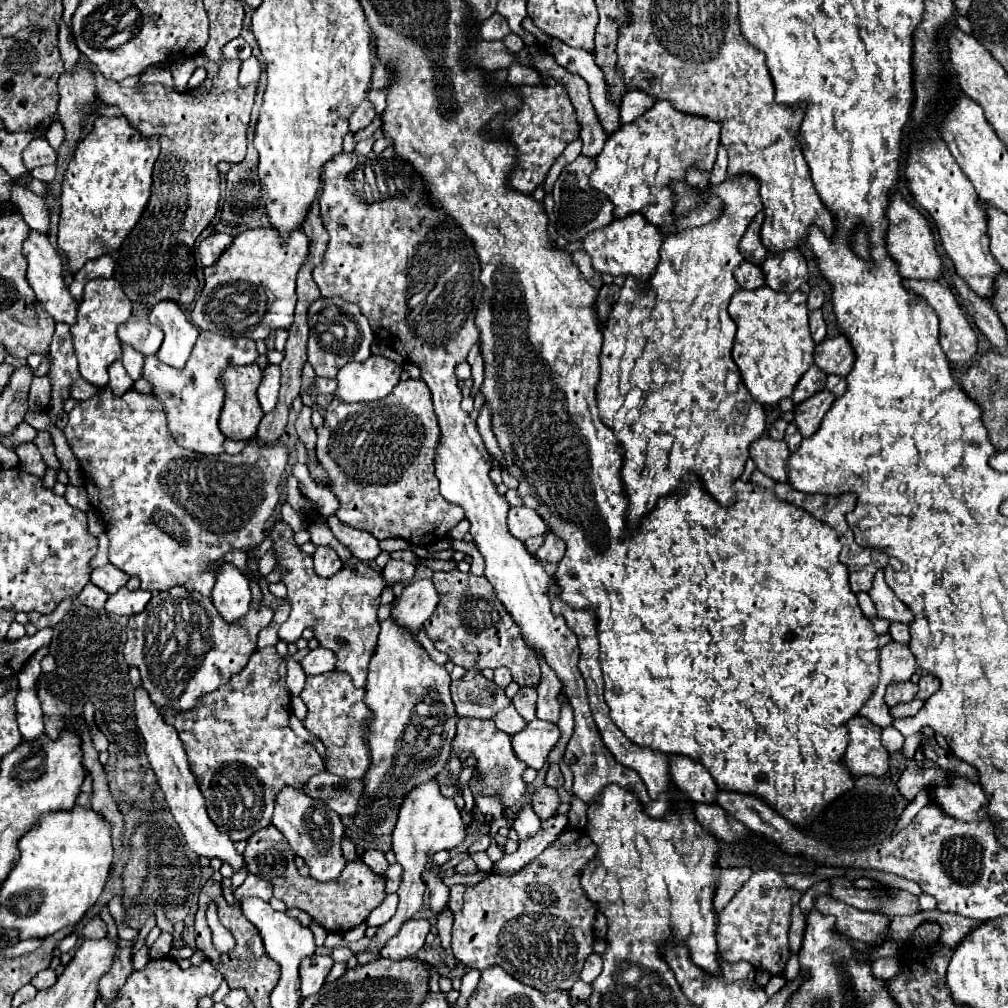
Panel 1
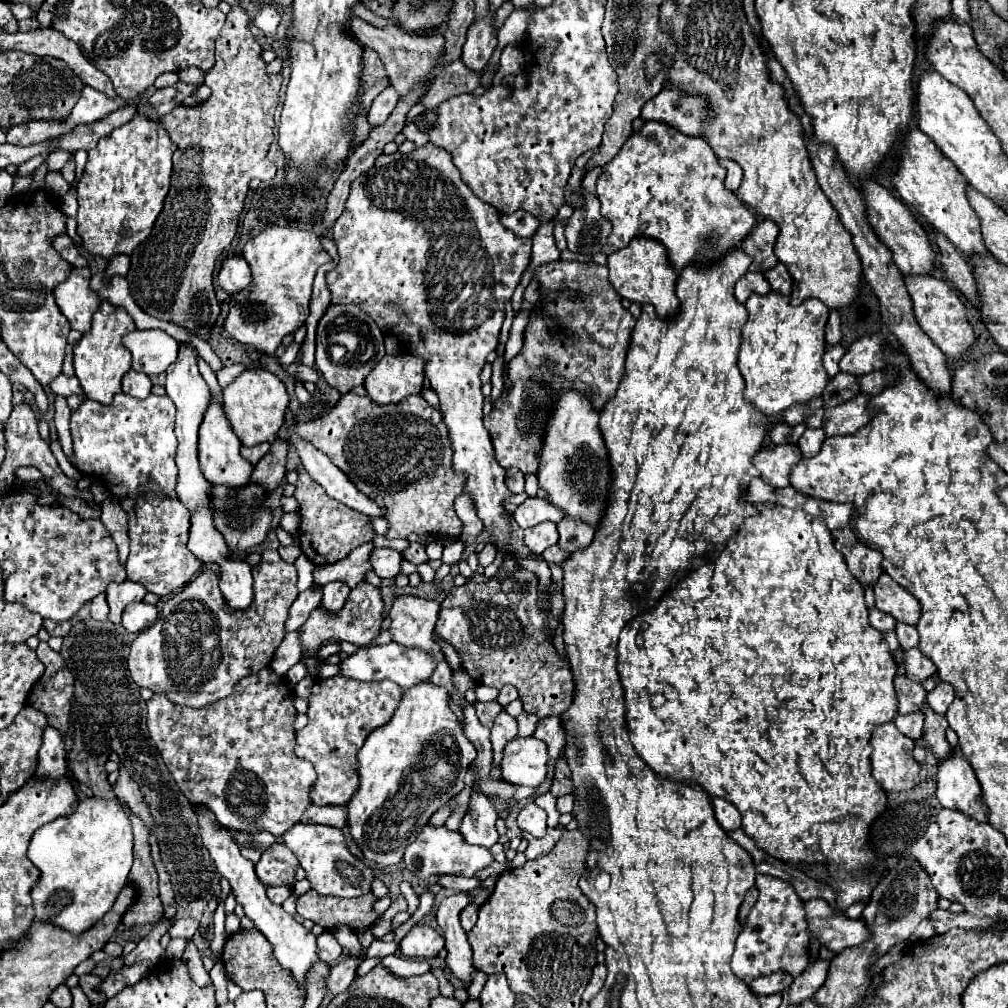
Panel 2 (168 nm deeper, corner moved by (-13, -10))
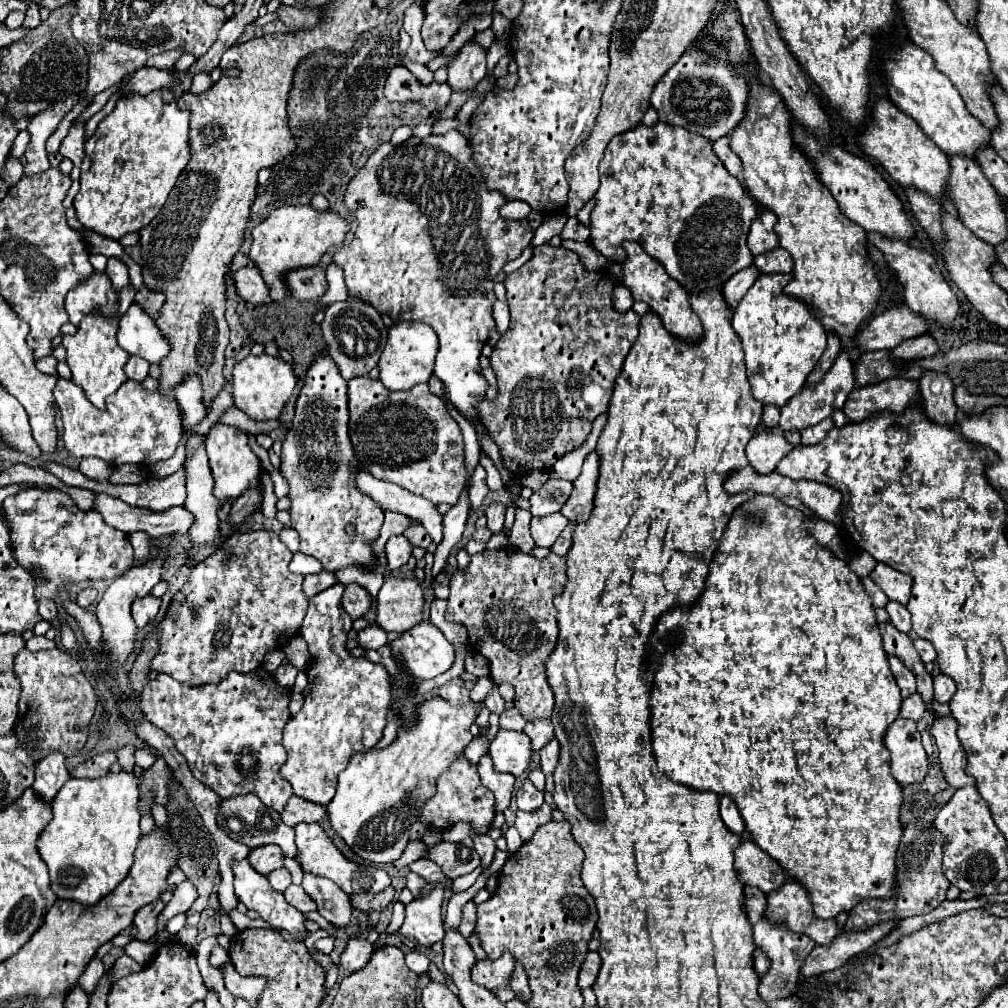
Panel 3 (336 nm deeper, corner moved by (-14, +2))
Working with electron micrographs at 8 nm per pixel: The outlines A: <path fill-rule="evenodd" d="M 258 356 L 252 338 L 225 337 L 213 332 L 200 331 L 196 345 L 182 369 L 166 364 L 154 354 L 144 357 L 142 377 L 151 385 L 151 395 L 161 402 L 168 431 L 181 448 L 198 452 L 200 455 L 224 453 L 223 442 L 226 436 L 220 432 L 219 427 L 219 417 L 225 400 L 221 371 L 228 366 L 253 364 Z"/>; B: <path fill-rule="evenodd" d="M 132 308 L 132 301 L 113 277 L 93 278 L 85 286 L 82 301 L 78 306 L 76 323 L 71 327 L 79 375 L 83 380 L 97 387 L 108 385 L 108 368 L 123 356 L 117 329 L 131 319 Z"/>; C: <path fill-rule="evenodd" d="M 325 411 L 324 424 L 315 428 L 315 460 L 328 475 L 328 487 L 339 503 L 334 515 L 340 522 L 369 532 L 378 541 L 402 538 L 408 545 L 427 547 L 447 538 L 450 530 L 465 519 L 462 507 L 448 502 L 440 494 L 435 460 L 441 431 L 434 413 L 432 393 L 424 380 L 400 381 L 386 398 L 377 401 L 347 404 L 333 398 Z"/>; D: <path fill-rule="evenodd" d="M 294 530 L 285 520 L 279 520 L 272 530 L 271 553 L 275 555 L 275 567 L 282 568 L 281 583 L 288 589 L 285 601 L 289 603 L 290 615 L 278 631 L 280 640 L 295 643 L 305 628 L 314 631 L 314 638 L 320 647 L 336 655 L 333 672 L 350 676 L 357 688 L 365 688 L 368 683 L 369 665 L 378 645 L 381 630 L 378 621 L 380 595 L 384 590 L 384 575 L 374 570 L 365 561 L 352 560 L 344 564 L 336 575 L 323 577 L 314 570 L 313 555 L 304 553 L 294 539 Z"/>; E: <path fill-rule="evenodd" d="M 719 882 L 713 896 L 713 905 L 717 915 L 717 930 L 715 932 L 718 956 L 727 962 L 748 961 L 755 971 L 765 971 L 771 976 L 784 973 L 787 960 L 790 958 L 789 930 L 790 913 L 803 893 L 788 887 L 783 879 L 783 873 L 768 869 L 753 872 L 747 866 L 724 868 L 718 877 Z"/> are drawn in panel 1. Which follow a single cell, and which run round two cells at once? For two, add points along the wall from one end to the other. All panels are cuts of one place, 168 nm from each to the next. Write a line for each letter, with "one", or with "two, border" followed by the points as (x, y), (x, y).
A: one
B: one
C: one
D: one
E: two, border (753, 872), (727, 904), (716, 914)

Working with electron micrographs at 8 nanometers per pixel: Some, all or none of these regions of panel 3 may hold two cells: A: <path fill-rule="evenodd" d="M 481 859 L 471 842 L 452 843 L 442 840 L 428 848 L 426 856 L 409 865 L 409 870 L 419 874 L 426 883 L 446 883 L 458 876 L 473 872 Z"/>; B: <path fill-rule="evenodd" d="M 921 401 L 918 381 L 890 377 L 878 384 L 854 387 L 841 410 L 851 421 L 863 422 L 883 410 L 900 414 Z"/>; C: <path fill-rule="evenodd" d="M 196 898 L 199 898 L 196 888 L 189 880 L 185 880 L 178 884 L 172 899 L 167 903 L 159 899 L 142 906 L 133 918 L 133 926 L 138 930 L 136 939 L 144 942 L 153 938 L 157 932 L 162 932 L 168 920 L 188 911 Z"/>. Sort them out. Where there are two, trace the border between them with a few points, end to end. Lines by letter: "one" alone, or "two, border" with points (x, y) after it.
A: two, border (425, 857), (435, 862), (448, 879)
B: one
C: two, border (165, 903), (156, 917), (157, 931)

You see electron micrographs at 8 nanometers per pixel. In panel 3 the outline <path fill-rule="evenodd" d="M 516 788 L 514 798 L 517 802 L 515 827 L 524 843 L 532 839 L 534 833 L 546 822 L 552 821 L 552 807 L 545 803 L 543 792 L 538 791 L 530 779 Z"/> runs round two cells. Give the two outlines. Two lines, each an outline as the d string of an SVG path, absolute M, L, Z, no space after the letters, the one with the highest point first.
M530 779L523 781L522 786L516 788L514 798L517 802L517 808L523 812L532 812L538 810L545 803L543 792L538 791Z
M544 803L541 808L532 812L523 812L523 810L518 809L516 812L515 827L518 829L524 843L532 839L540 826L552 821L552 809L547 803Z

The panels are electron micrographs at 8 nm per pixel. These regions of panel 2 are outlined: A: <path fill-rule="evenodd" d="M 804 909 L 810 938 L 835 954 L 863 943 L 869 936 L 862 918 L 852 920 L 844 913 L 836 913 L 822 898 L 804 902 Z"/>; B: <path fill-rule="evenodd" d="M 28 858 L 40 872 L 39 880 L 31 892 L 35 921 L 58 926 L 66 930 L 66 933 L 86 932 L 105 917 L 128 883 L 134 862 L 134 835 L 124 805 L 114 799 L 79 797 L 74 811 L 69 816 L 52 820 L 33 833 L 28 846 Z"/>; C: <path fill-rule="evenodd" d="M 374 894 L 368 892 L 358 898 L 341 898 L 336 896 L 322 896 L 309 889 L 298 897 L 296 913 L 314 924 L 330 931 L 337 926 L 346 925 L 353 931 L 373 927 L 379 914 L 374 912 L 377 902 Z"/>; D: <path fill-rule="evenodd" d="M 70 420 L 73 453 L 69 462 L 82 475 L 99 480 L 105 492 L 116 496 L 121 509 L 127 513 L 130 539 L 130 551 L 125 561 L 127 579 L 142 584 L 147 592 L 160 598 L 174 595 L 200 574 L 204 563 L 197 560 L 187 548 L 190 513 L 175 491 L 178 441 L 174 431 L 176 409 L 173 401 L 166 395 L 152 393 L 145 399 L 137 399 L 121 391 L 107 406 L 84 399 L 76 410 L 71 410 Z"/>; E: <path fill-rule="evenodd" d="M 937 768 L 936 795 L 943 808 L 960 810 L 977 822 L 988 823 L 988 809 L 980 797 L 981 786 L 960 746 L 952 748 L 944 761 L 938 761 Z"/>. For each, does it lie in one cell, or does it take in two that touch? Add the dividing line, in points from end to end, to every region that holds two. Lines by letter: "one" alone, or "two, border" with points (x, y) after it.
A: one
B: one
C: one
D: one
E: one

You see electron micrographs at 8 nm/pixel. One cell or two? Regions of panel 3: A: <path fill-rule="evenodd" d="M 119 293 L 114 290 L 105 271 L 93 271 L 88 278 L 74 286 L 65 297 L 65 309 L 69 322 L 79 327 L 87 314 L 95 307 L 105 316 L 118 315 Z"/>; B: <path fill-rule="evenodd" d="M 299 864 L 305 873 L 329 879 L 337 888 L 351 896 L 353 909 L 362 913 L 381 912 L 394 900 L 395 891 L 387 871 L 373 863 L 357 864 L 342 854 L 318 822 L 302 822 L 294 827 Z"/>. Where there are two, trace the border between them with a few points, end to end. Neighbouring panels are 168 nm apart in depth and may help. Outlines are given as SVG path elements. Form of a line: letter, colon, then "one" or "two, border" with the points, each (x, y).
A: one
B: two, border (390, 886), (388, 885), (384, 889), (374, 892), (354, 893), (351, 896)

